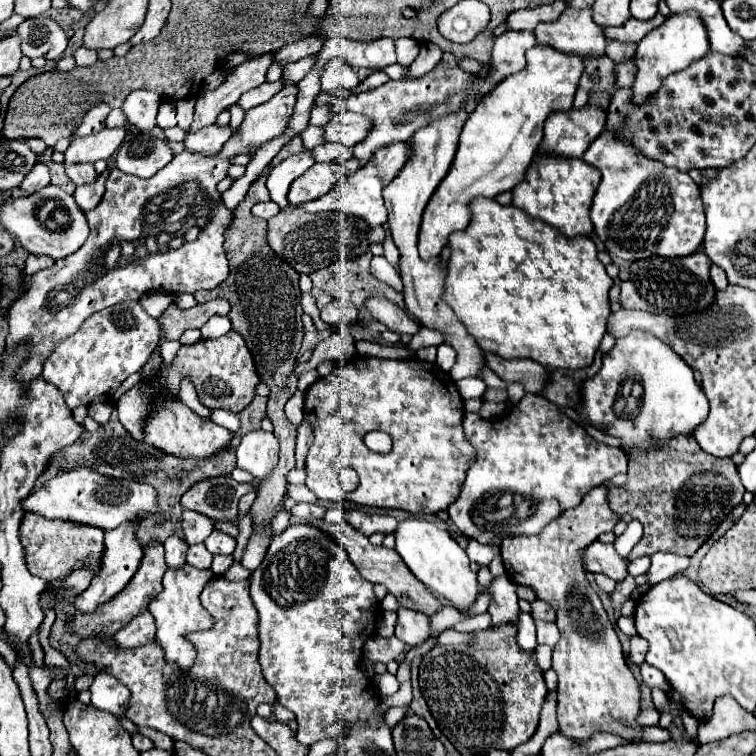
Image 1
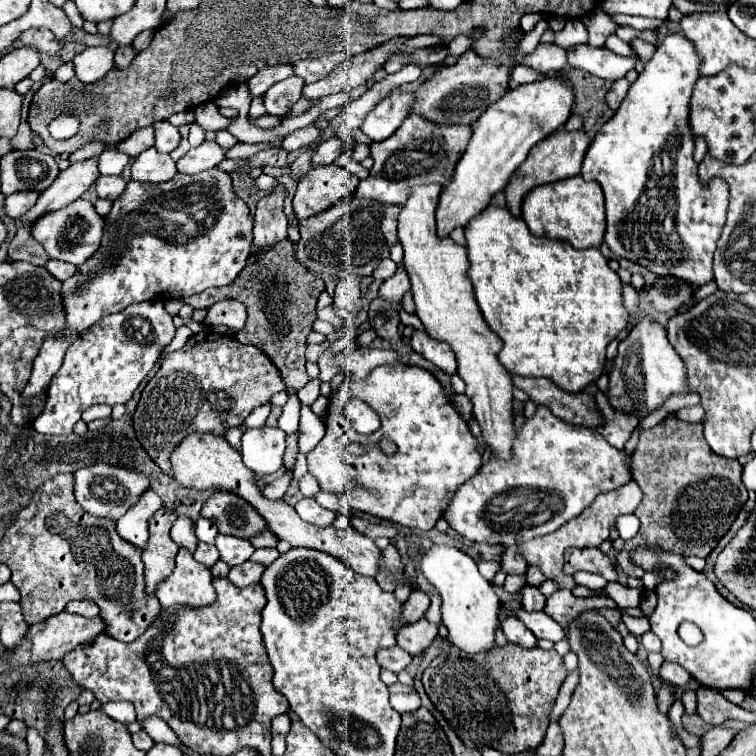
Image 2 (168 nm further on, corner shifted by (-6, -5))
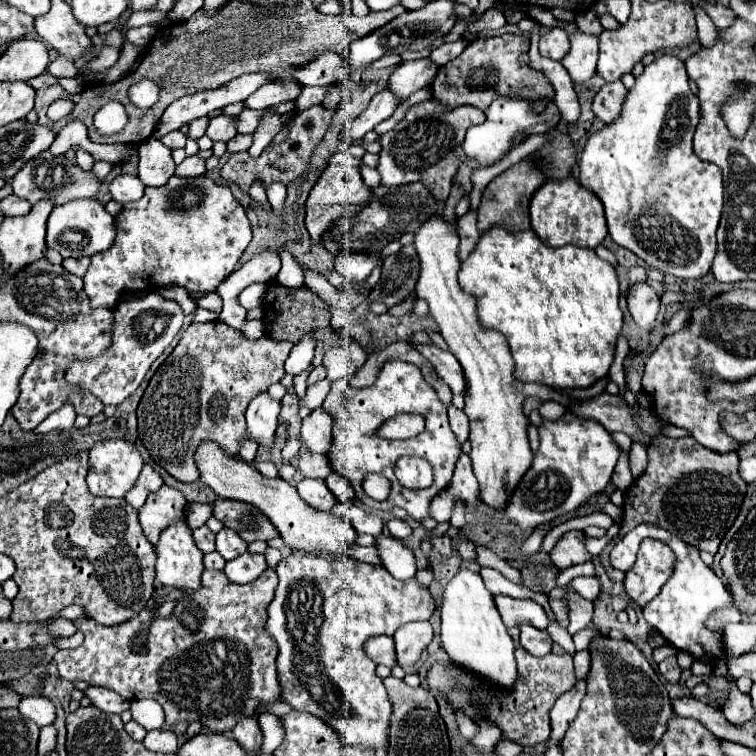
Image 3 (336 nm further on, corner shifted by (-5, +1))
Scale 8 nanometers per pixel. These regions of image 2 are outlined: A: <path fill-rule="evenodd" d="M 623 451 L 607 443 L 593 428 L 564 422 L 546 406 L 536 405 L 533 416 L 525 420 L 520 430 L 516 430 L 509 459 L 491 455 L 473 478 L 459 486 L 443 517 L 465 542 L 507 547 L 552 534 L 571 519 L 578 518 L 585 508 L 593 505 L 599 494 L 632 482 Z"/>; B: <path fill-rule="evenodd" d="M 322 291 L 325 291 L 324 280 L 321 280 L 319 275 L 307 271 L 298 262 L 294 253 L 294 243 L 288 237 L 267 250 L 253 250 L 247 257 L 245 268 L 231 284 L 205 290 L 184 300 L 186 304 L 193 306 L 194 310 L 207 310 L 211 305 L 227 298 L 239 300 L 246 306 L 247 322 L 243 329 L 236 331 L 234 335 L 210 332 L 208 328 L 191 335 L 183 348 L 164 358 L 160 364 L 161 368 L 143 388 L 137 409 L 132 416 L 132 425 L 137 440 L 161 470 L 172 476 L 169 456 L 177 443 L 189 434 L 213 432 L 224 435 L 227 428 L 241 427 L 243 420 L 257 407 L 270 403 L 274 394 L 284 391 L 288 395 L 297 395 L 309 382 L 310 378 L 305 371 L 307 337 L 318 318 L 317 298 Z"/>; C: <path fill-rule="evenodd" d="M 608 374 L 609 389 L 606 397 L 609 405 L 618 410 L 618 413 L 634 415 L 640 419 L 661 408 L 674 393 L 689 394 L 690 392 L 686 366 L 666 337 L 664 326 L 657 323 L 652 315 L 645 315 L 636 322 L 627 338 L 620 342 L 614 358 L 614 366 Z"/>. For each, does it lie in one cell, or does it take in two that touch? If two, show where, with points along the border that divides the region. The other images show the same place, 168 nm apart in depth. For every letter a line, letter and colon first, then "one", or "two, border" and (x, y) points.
A: one
B: two, border (235, 334), (234, 337), (238, 341), (254, 345), (274, 365), (280, 375), (284, 390)
C: one

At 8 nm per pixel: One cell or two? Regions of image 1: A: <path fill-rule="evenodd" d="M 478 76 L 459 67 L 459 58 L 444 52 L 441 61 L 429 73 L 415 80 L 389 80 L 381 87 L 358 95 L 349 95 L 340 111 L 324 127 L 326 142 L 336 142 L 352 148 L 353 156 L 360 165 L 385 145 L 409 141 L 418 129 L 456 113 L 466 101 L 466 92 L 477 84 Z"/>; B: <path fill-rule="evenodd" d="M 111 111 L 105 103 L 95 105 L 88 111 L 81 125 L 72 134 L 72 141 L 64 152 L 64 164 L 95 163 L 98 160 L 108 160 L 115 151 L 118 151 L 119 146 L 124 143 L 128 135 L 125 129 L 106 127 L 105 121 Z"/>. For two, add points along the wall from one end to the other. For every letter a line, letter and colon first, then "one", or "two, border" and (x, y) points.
A: two, border (343, 109), (349, 109), (364, 115), (369, 123), (366, 136), (351, 147)
B: two, border (105, 125), (97, 132), (72, 139)

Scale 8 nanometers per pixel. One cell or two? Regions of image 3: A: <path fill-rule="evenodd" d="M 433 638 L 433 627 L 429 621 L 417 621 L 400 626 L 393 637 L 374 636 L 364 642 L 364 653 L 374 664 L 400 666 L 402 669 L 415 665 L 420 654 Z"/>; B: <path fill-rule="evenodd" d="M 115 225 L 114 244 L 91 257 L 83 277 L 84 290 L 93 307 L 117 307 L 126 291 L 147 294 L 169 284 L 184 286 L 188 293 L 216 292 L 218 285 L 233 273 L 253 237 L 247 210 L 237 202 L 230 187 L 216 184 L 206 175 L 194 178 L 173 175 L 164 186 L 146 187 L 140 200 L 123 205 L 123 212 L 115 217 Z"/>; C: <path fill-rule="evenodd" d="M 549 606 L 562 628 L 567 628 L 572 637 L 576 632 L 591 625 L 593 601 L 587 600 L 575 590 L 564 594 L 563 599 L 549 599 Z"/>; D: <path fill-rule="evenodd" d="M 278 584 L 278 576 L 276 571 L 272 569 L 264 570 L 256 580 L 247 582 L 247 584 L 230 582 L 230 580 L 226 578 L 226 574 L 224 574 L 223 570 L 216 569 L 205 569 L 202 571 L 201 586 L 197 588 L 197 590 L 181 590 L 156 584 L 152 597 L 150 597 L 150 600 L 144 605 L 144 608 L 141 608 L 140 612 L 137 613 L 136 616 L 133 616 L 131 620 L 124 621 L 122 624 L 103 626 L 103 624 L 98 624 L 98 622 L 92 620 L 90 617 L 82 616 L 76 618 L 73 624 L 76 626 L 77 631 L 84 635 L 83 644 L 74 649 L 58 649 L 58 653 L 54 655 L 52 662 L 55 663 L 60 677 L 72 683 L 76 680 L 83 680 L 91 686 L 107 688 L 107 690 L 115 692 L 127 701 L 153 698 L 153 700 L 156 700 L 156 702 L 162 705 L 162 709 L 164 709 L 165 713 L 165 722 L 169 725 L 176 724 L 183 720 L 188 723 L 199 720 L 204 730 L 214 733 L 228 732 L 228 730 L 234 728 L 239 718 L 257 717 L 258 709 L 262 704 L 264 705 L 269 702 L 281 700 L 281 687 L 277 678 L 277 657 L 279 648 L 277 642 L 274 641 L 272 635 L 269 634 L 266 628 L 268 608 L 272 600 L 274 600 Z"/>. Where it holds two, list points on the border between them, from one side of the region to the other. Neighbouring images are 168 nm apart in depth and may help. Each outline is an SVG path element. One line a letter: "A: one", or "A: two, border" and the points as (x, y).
A: two, border (393, 637), (395, 651), (397, 664)
B: one
C: two, border (563, 598), (568, 612), (567, 627)
D: one

